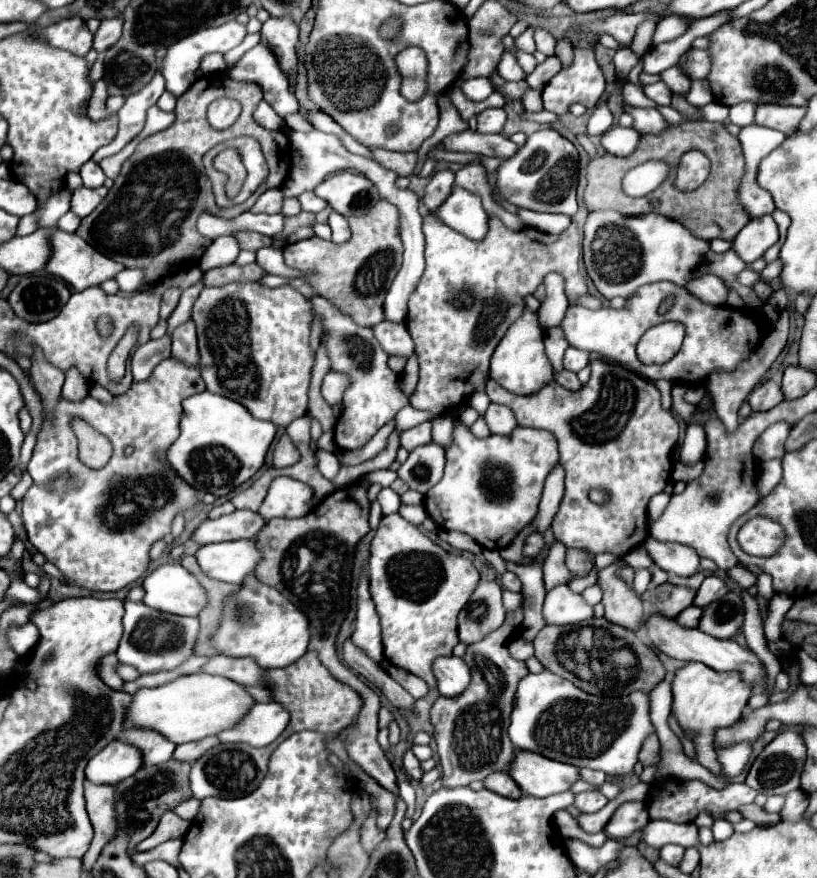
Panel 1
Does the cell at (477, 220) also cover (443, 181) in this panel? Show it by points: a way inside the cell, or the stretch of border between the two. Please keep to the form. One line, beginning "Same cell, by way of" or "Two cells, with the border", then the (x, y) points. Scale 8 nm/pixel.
Two cells, with the border (432, 212), (435, 212), (435, 209), (440, 207), (440, 204), (443, 204), (443, 201), (447, 199), (454, 186)

